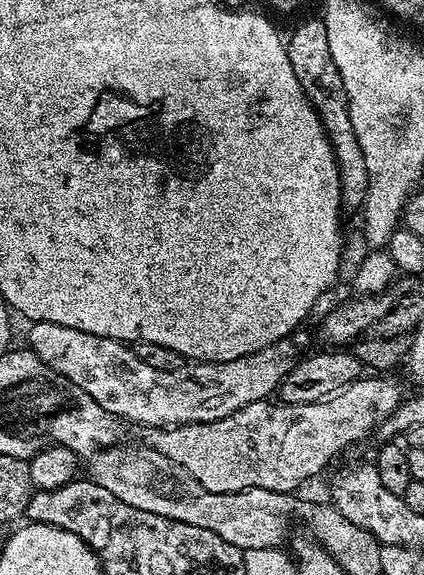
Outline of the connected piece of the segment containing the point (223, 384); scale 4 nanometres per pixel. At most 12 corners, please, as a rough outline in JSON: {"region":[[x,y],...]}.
{"region":[[33,321],[27,348],[121,421],[210,423],[269,400],[304,331],[158,371],[123,341]]}

